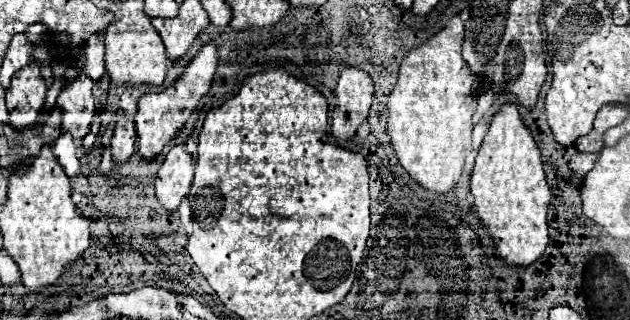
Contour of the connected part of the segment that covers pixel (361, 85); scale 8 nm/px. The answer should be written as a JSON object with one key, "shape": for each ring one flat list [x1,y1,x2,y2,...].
{"shape":[[346,67,338,77,334,95,336,109,332,115,332,135,336,139,350,139,368,117,374,95,372,77,360,67]]}

